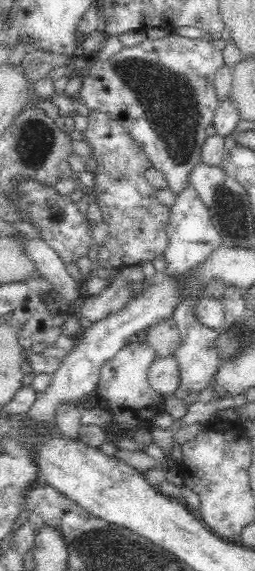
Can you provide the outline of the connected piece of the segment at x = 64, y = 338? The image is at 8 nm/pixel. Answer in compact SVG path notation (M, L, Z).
M59 335L57 340L51 344L39 356L32 356L33 371L35 374L45 373L51 377L59 369L61 362L65 360L73 347L77 344L77 338L69 335Z

